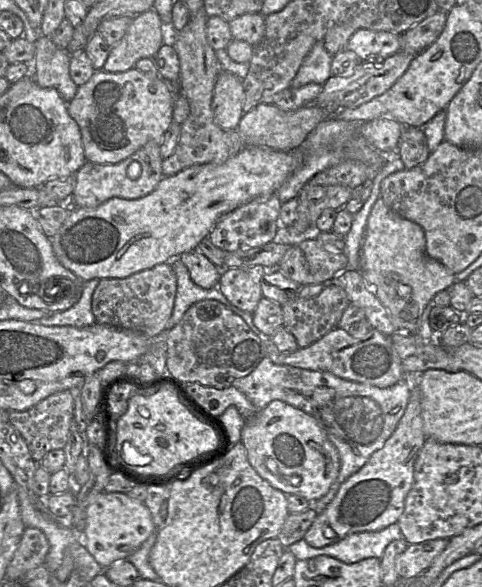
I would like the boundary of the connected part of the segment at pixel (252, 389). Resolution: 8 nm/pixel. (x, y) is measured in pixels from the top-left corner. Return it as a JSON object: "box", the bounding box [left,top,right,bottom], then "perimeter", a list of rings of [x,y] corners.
{"box":[232,356,410,514],"perimeter":[[[267,356],[261,360],[248,376],[236,379],[232,386],[244,393],[257,410],[262,410],[274,400],[281,400],[313,416],[337,448],[340,456],[340,471],[327,494],[315,502],[311,502],[317,514],[333,500],[340,485],[352,474],[360,470],[375,451],[384,446],[386,440],[396,429],[410,399],[410,390],[403,376],[396,384],[386,388],[379,388],[344,379],[328,371],[314,371],[290,365],[277,365]]]}

